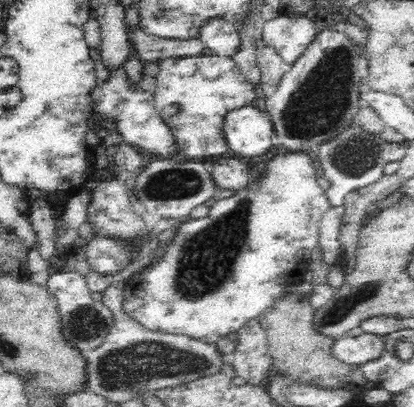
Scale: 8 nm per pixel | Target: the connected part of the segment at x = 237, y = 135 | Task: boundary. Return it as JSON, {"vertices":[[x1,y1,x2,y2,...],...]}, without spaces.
{"vertices":[[244,106,233,109,224,117,224,128,230,149,250,159,268,153,277,142,274,123,270,114,258,107]]}

